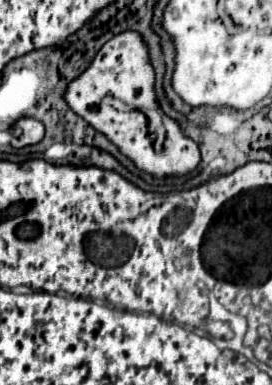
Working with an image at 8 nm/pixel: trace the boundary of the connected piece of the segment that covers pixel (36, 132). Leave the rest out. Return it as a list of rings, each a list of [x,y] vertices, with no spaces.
[[[23,118],[21,124],[23,124],[25,120],[29,120],[29,122],[27,122],[25,126],[21,126],[21,128],[23,128],[23,134],[21,134],[21,142],[23,142],[23,146],[39,144],[39,142],[43,140],[43,124],[37,122],[37,120],[31,120],[31,118]]]

